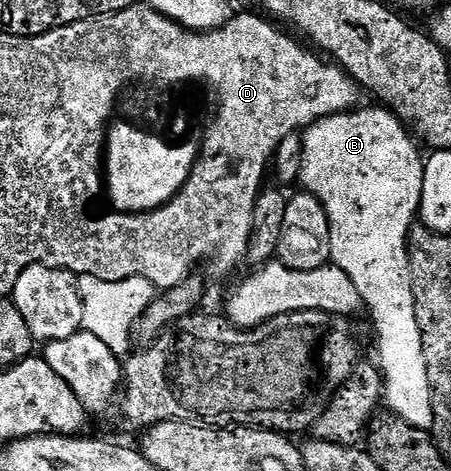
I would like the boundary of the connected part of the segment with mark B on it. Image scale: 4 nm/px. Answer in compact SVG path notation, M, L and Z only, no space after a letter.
M364 106L356 107L350 112L338 112L335 116L327 116L323 120L319 120L316 124L312 124L310 128L306 129L302 133L303 137L303 157L301 158L301 174L298 178L298 183L301 185L302 191L308 192L310 196L316 196L321 203L325 206L325 214L329 218L329 230L331 231L331 259L330 263L336 268L340 268L345 274L349 274L349 278L353 282L353 286L357 286L359 291L360 301L371 311L371 316L375 319L375 326L379 330L379 360L378 363L381 365L381 371L383 374L383 382L385 385L385 400L389 405L391 403L390 411L394 415L399 416L405 422L409 422L415 428L422 428L424 430L434 429L435 426L435 415L433 414L433 402L431 401L431 387L429 386L429 374L425 370L425 354L423 353L423 343L421 342L421 330L417 326L417 314L415 313L415 299L413 298L413 290L411 289L411 267L409 266L409 254L407 253L407 237L411 235L411 230L413 227L413 221L411 221L411 216L413 220L413 192L411 196L411 140L413 141L413 136L410 131L405 127L402 120L395 115L394 112L388 110L383 106L375 106L379 108L363 108Z

